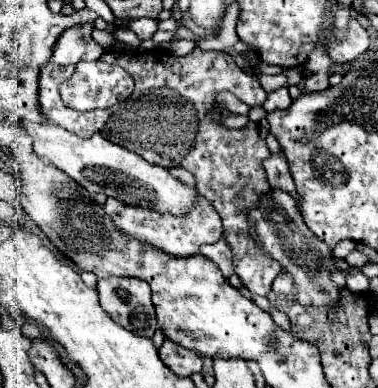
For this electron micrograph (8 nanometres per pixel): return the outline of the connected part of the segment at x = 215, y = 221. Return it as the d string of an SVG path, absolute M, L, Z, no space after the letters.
M199 196L199 206L195 210L191 210L185 216L161 216L157 212L149 212L149 210L141 210L141 208L131 208L125 206L117 200L107 200L103 204L105 212L111 216L113 224L123 230L125 234L137 236L141 240L145 240L147 244L171 254L171 256L193 256L199 254L199 248L203 244L211 244L217 242L219 238L223 238L223 228L221 228L221 218L215 212L215 208L211 208L211 204L207 204L207 200L203 200L203 196Z

